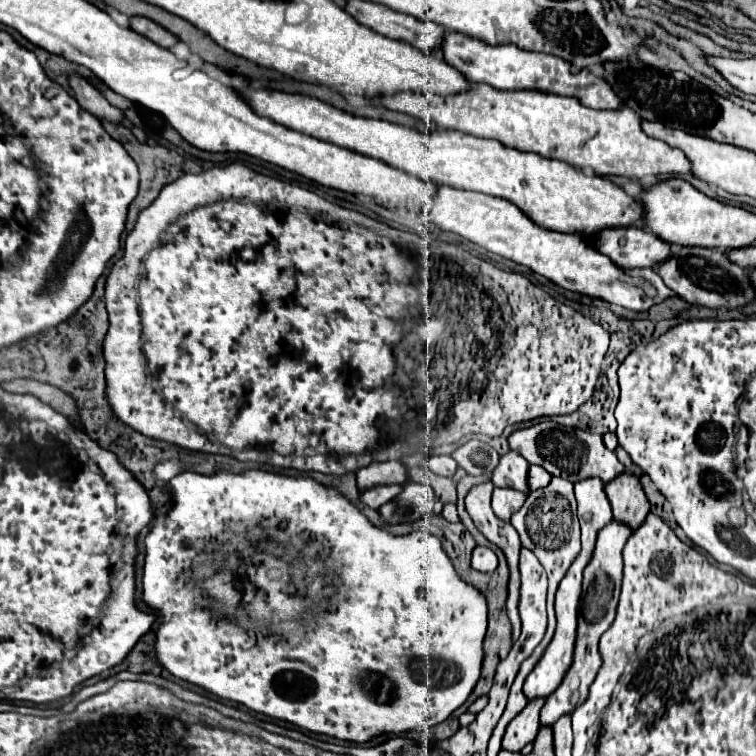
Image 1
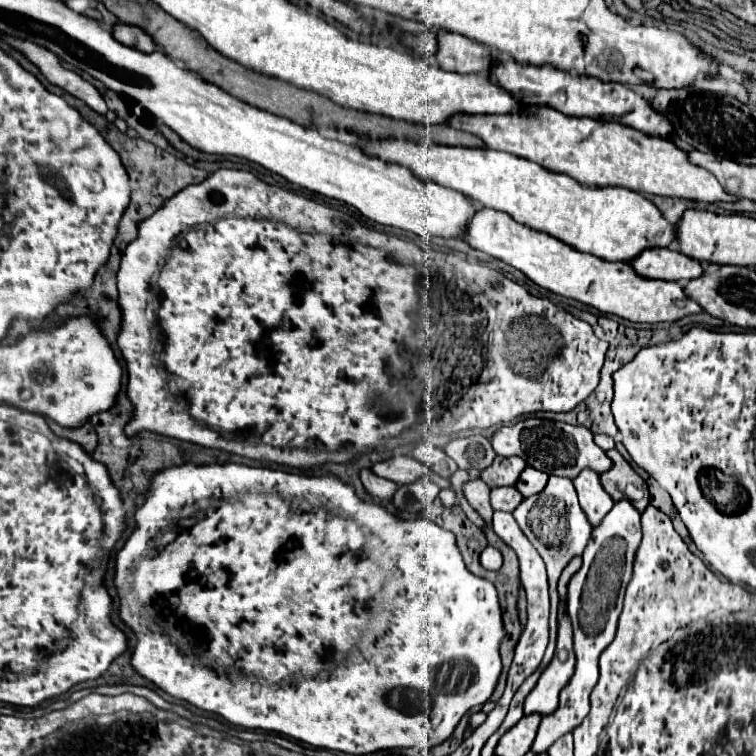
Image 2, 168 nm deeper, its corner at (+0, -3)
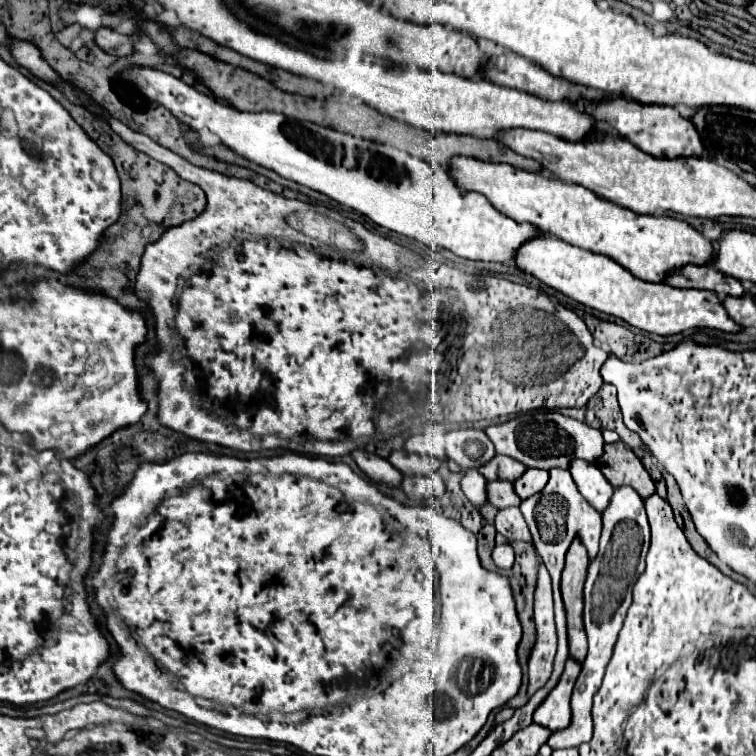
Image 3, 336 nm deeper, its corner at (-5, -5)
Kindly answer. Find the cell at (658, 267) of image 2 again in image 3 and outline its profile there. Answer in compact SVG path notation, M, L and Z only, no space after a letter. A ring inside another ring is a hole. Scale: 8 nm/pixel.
M688 265L684 269L678 269L676 273L668 275L668 281L674 287L692 287L692 289L708 289L718 293L720 297L744 297L746 289L742 287L740 281L734 281L734 277L724 275L720 269L706 265L706 267L696 267Z

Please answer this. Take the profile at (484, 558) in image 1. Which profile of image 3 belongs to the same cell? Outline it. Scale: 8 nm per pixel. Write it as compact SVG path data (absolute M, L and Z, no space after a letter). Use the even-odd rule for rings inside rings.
M504 543L504 545L496 545L494 547L494 553L492 553L492 559L496 563L496 567L500 569L510 569L514 565L514 549L510 543Z

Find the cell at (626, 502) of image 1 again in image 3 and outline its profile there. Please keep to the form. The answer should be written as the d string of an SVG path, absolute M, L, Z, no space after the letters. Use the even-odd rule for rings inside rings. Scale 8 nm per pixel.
M622 441L604 445L604 453L596 461L596 465L614 487L632 485L642 499L650 497L656 489L654 481L650 479L638 455L630 447L626 447Z

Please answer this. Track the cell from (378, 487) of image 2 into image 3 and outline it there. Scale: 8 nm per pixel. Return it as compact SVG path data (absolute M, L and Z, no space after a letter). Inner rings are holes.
M354 449L352 457L356 465L374 481L382 481L386 485L400 485L402 473L388 463L388 459L382 459L374 453L368 453L364 449Z

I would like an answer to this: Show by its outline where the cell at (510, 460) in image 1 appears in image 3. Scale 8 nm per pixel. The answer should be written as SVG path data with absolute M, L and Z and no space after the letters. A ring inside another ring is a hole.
M494 455L486 465L478 467L478 471L486 479L508 479L508 481L516 481L526 471L526 467L520 461L512 459L512 457Z

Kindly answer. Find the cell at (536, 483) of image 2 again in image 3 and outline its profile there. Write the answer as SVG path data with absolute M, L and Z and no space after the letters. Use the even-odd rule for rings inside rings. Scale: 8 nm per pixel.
M526 469L524 475L514 481L514 491L520 499L528 499L528 497L540 493L544 489L546 481L548 481L548 471Z

